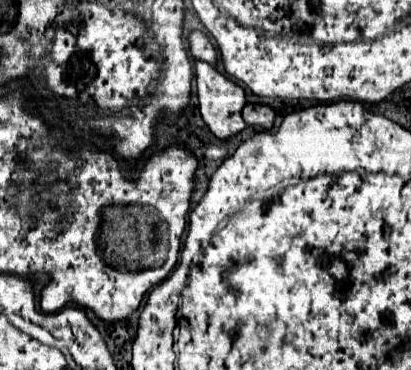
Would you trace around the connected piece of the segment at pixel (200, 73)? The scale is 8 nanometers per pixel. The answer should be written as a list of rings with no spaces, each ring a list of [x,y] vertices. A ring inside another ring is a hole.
[[[195,61],[195,79],[197,79],[197,95],[199,95],[201,117],[207,123],[209,131],[221,141],[241,133],[247,127],[245,121],[241,119],[241,109],[247,103],[245,101],[245,91],[237,83],[223,77],[215,67],[211,67],[207,63],[201,63],[201,61]]]

